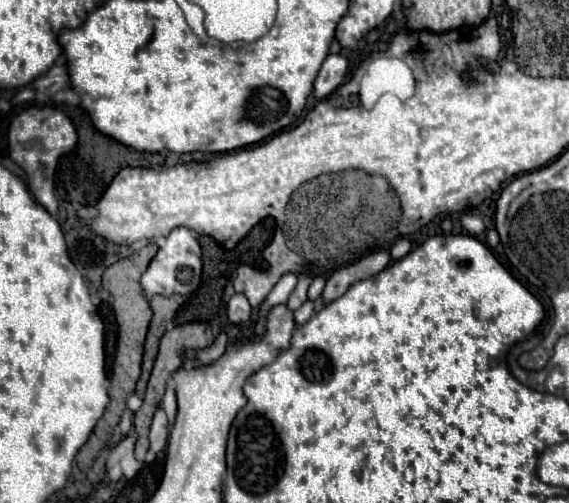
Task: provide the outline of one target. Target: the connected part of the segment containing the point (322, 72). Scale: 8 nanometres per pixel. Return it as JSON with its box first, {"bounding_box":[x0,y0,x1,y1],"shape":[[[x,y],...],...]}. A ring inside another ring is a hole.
{"bounding_box":[313,55,347,99],"shape":[[[329,55],[323,61],[323,65],[319,69],[319,75],[313,83],[313,89],[315,89],[313,95],[317,99],[327,97],[329,93],[333,93],[343,83],[345,75],[347,75],[347,59],[343,55]]]}

